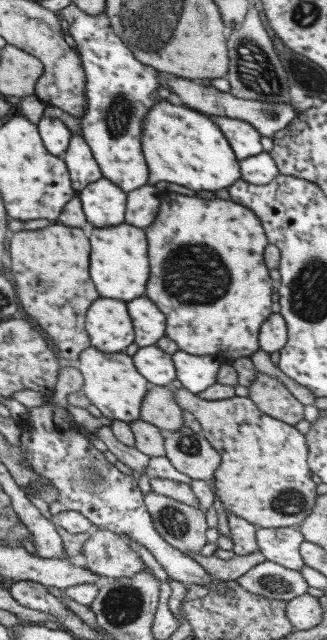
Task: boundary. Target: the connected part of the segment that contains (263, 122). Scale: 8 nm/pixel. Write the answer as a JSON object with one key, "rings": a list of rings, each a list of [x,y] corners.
{"rings":[[[185,78],[163,79],[169,86],[173,99],[178,103],[184,103],[189,108],[204,112],[208,116],[219,116],[244,121],[252,125],[260,136],[271,138],[272,135],[283,129],[295,117],[297,111],[293,110],[290,103],[269,103],[253,99],[239,99],[229,92],[221,92],[213,86],[203,86],[193,83]]]}

